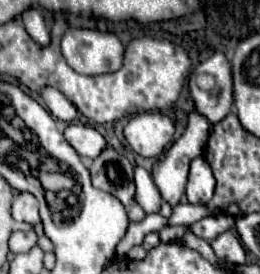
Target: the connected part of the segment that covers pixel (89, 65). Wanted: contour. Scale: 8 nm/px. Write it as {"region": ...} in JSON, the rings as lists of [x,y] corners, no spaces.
{"region":[[[71,28],[61,40],[67,64],[79,74],[105,74],[121,68],[123,44],[113,32]]]}

